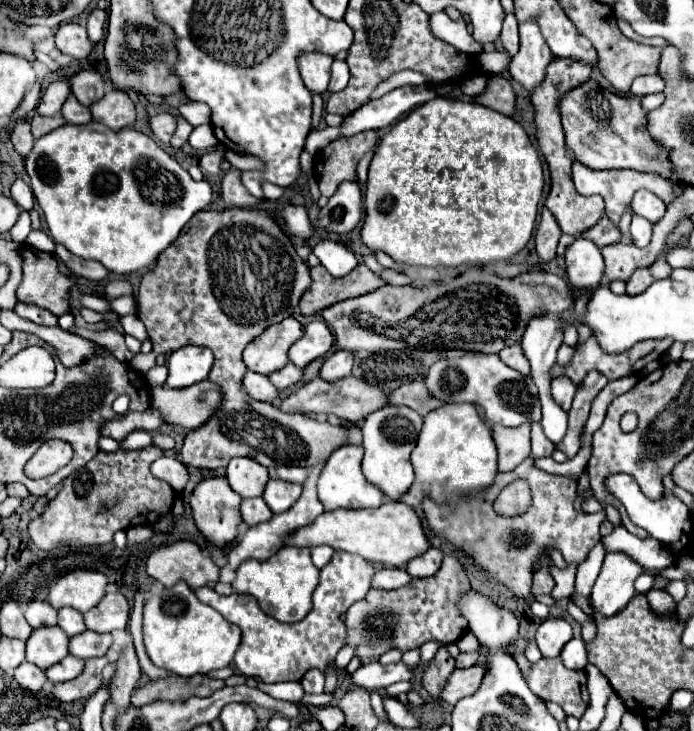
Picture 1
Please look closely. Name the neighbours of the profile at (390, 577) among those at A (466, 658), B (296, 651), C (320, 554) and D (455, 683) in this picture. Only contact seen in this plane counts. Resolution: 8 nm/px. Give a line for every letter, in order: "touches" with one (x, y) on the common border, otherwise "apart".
A: apart
B: touches (373, 576)
C: apart
D: apart

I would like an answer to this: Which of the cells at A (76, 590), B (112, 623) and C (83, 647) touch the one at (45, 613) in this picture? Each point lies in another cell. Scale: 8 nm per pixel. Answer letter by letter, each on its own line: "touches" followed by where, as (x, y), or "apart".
A: touches (52, 605)
B: apart
C: apart

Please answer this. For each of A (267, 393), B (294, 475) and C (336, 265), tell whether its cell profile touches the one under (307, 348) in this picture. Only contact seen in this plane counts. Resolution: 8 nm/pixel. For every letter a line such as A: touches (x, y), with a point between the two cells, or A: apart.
A: apart
B: apart
C: apart

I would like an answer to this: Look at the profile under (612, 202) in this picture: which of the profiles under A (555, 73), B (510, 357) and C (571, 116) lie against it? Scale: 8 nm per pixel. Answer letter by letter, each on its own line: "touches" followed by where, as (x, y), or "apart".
A: touches (582, 193)
B: apart
C: touches (622, 168)

